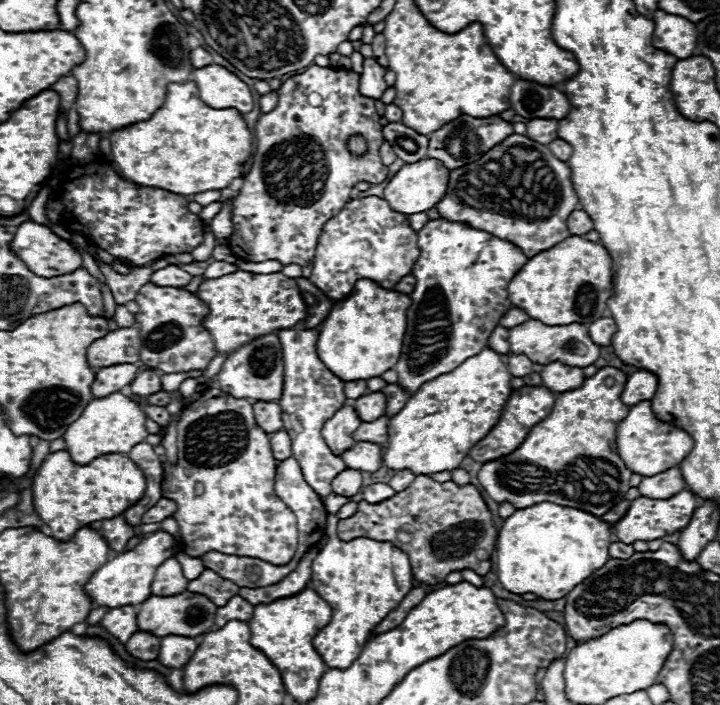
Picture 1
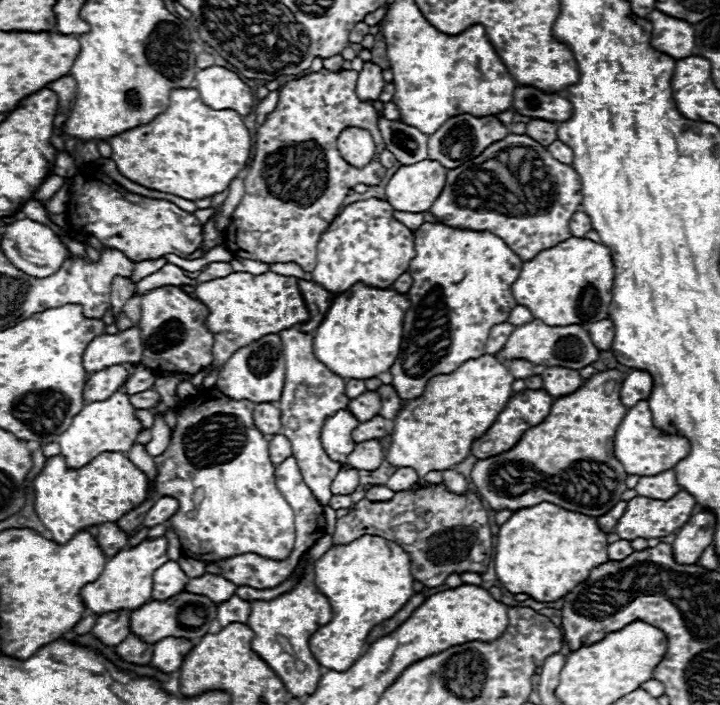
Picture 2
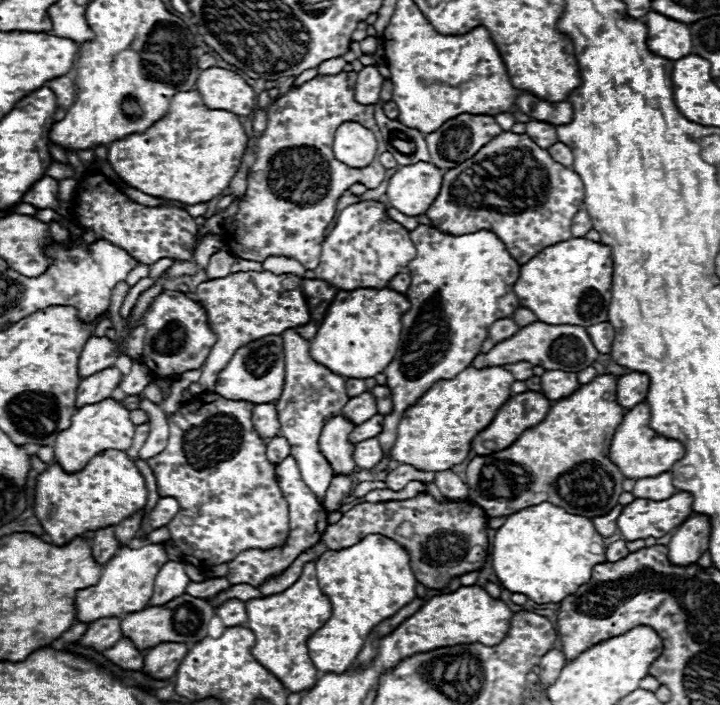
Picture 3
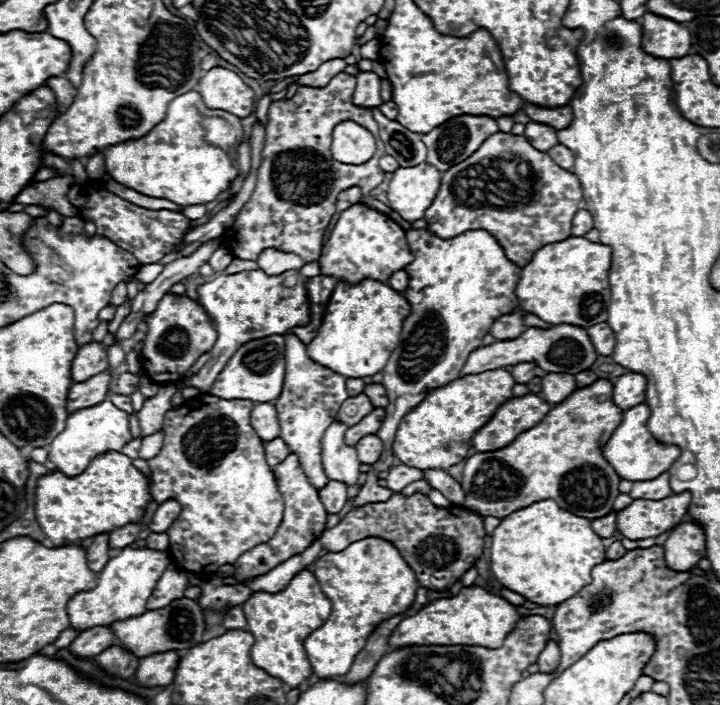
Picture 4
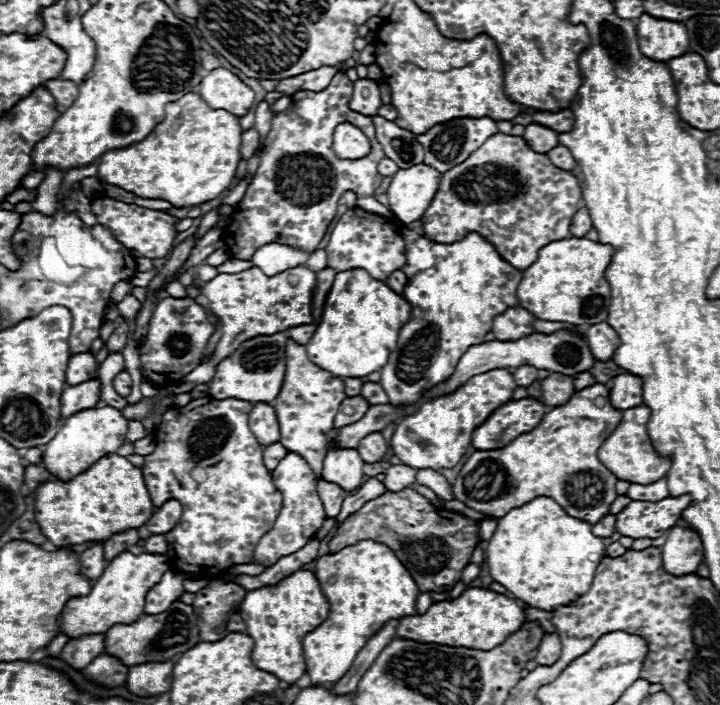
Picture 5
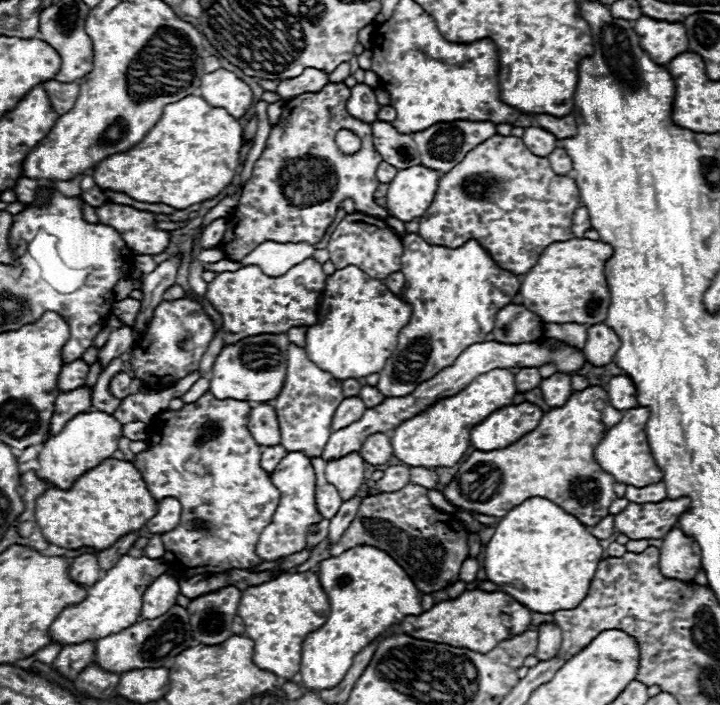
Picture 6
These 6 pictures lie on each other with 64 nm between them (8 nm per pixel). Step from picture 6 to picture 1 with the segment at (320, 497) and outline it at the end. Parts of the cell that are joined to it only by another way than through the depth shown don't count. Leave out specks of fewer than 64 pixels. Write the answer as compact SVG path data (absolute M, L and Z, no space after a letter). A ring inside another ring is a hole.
M346 468L344 472L340 472L340 476L336 476L332 480L332 492L338 496L354 496L358 494L362 488L362 472L356 472L354 468Z

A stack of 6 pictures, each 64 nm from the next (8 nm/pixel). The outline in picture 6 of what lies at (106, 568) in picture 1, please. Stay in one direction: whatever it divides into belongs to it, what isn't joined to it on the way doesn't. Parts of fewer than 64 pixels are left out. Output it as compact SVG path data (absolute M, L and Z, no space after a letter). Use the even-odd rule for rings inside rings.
M128 554L120 556L118 562L96 582L88 588L86 600L80 604L68 606L60 612L60 616L52 622L50 634L52 640L64 644L80 644L84 640L100 640L112 632L118 632L122 628L132 626L140 620L142 610L142 598L146 588L156 580L156 576L162 576L168 570L168 564L164 558L132 558Z

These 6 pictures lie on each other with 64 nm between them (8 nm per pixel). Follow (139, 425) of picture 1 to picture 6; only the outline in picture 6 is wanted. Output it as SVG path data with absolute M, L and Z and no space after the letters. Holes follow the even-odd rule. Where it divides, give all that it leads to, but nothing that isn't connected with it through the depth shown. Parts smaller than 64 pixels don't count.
M92 410L92 412L80 412L72 420L68 420L56 436L52 436L40 450L38 462L40 468L36 474L44 480L48 480L52 486L58 486L62 490L68 490L78 476L98 466L102 460L110 458L118 450L118 440L122 438L122 424L114 418L114 414Z

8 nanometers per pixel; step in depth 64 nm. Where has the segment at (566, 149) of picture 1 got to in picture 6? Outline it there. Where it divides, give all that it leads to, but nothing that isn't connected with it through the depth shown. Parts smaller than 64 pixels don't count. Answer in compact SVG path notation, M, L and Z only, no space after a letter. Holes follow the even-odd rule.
M564 148L552 150L552 152L548 154L548 160L550 160L550 166L552 166L552 170L554 170L556 174L562 174L562 176L570 174L570 170L572 170L572 160L570 160L570 156L568 156L568 152L566 152Z

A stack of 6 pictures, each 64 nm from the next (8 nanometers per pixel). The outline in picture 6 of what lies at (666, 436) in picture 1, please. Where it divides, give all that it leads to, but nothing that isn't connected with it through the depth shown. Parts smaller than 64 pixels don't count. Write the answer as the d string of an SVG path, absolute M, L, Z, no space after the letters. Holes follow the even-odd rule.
M638 406L638 408L630 408L624 412L620 424L616 424L614 428L608 430L608 434L604 436L604 440L596 446L596 462L614 476L616 482L624 482L624 484L632 484L632 486L648 486L654 482L660 482L664 472L658 468L658 464L652 458L648 440L646 440L646 432L644 426L648 422L648 414L650 410L646 406Z

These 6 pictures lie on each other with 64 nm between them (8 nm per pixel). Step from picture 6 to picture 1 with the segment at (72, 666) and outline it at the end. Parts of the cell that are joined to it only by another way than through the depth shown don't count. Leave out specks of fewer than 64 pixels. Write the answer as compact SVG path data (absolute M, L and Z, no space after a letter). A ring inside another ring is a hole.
M124 606L124 608L112 608L100 624L114 634L120 642L126 642L132 634L138 632L138 608L136 606Z

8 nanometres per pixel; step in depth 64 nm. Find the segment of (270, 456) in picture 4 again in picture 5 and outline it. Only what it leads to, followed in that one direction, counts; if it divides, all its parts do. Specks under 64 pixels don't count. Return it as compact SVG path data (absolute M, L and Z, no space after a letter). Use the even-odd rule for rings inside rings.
M280 442L264 446L264 464L266 464L266 468L272 472L286 454L288 454L288 450Z

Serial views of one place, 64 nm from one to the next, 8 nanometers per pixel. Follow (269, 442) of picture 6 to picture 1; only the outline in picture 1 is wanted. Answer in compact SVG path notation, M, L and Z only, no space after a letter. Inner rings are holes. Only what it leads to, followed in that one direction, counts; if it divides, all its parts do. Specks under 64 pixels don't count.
M256 402L254 404L254 416L256 424L268 434L282 430L282 416L280 416L280 404L278 402Z

